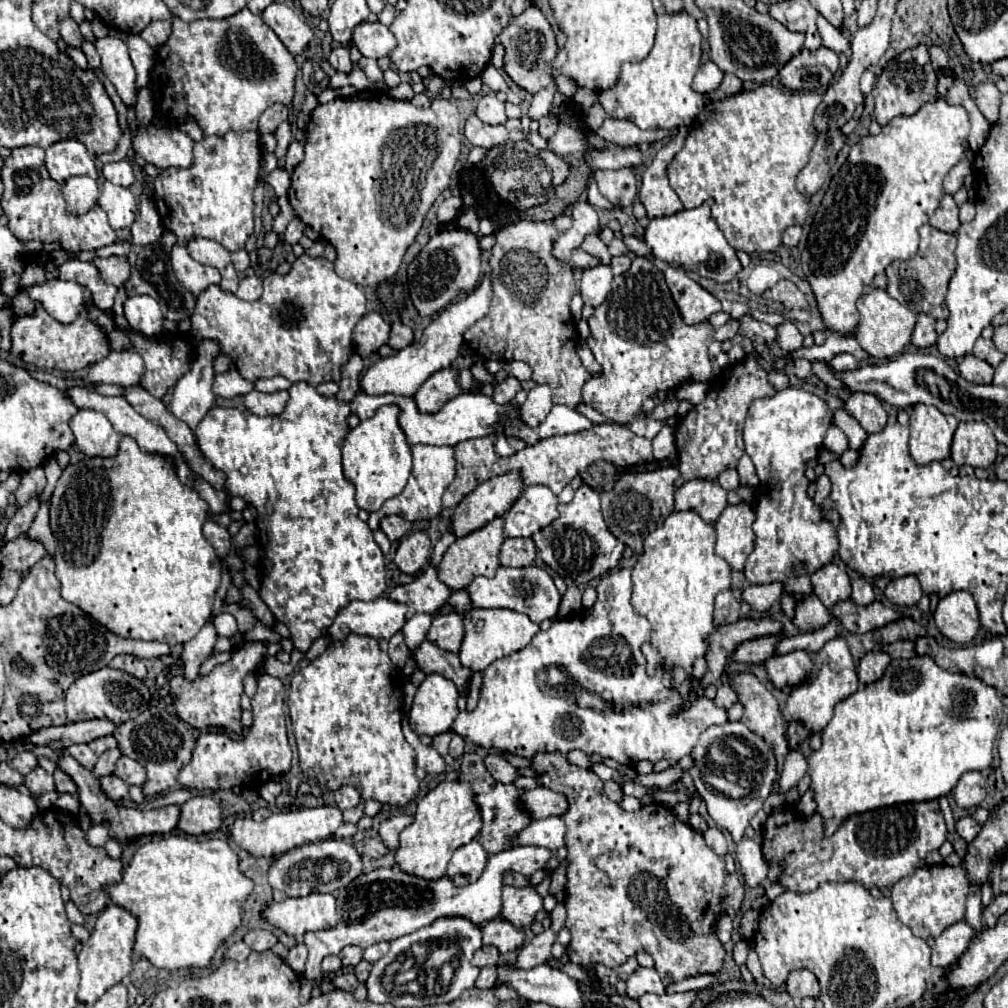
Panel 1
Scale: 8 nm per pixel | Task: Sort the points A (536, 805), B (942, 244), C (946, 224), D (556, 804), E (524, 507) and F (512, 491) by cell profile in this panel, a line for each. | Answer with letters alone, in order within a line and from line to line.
A D
B
C
E
F

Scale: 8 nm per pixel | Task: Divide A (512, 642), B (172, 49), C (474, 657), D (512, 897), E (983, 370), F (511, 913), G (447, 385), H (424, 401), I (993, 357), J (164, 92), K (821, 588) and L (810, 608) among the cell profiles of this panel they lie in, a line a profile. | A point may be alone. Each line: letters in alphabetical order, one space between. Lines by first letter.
A C
B J
D F
E
G H
I
K
L

